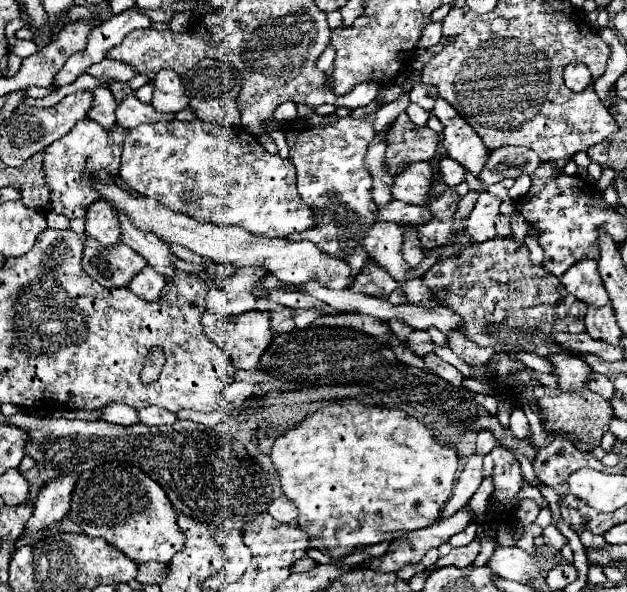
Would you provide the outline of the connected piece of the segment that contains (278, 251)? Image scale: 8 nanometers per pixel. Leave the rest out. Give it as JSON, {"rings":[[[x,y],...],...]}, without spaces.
{"rings":[[[93,179],[93,187],[113,209],[125,211],[129,215],[129,219],[133,221],[133,225],[137,225],[139,229],[151,231],[165,241],[179,243],[205,259],[225,263],[225,265],[235,265],[235,267],[247,267],[247,265],[265,267],[267,273],[273,273],[279,281],[289,283],[289,285],[303,285],[305,281],[313,281],[313,279],[321,281],[321,285],[329,285],[329,289],[347,289],[353,285],[351,267],[343,259],[327,255],[311,241],[269,239],[269,237],[257,237],[245,229],[237,229],[231,225],[201,223],[183,213],[175,213],[175,211],[167,209],[165,205],[161,205],[159,201],[155,201],[151,197],[131,197],[127,191],[123,191],[115,183],[105,185],[105,183]]]}

